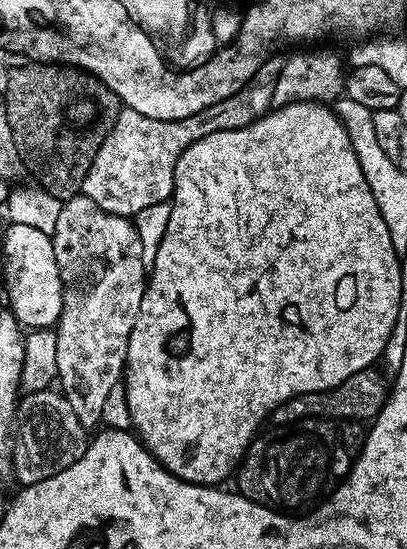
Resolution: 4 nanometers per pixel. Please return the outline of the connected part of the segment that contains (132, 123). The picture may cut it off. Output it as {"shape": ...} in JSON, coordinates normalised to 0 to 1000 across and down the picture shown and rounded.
{"shape":[[[651,104],[634,131],[624,131],[619,144],[575,175],[555,175],[555,182],[536,182],[536,189],[447,219],[378,219],[349,211],[349,204],[295,199],[280,233],[270,233],[260,255],[251,255],[251,270],[241,270],[221,313],[211,313],[204,353],[260,386],[302,397],[332,393],[349,379],[369,379],[369,372],[415,366],[437,284],[447,284],[477,255],[516,248],[516,240],[604,233],[604,226],[624,226],[624,219],[671,199],[673,158],[683,155],[695,115],[695,104]]]}

